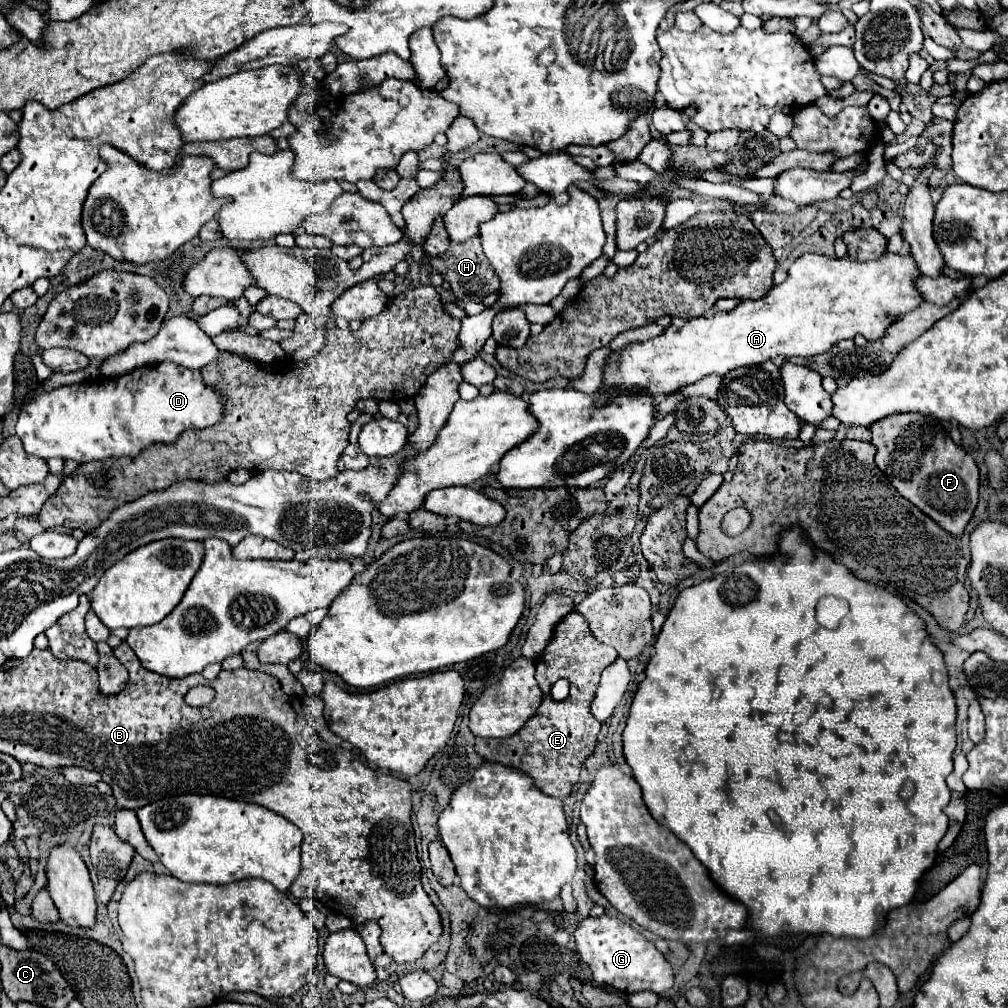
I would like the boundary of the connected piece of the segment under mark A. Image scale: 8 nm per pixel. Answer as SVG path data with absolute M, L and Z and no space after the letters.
M803 254L799 256L791 268L789 276L783 284L773 286L763 298L759 300L743 300L735 310L731 312L715 312L711 316L697 316L685 322L671 322L659 336L647 340L647 342L635 342L627 344L607 358L607 366L603 368L603 382L599 386L597 402L605 404L611 398L611 392L625 392L631 394L675 394L701 378L715 374L725 376L729 370L739 366L755 366L763 364L771 358L811 358L817 354L827 352L833 344L845 338L855 338L857 334L865 336L867 340L879 340L885 336L891 318L903 316L917 308L923 298L919 298L919 292L913 286L913 278L917 278L919 270L915 270L911 256L889 256L883 254L883 258L871 260L871 262L851 262L849 258L829 258L819 254Z

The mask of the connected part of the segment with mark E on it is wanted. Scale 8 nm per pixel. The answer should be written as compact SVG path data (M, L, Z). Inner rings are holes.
M567 614L557 624L547 650L537 658L535 678L543 690L543 702L535 718L531 718L531 722L519 730L515 738L477 738L477 754L487 762L499 762L503 766L525 772L533 778L541 792L565 800L571 794L573 784L579 780L583 762L597 748L601 722L591 714L591 702L595 698L603 668L615 662L615 658L617 652L591 634L589 624L581 614ZM559 678L567 678L571 684L571 694L561 702L553 700L549 692Z

